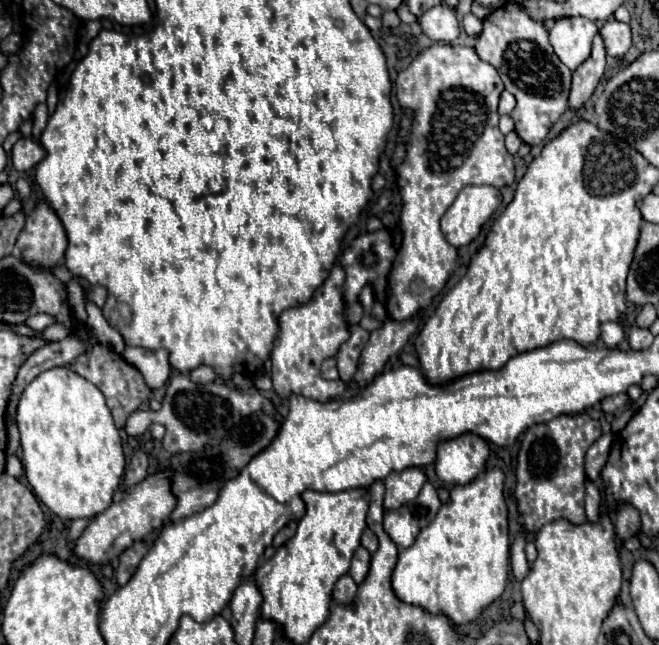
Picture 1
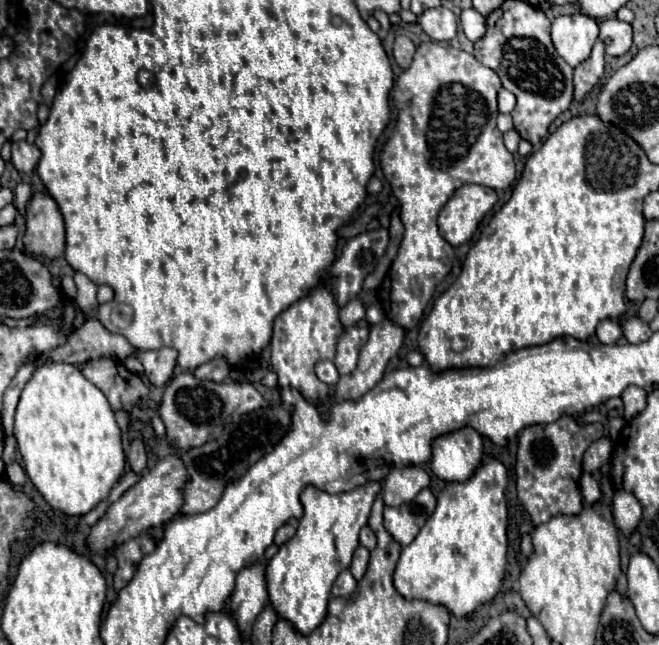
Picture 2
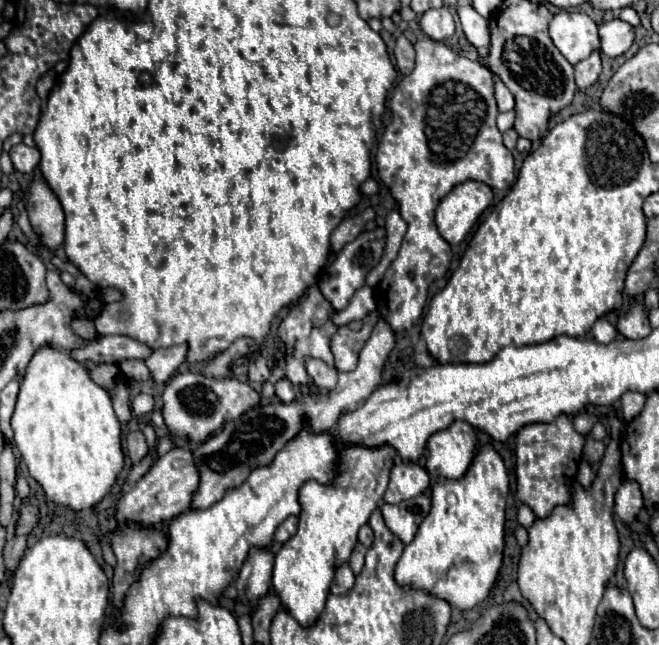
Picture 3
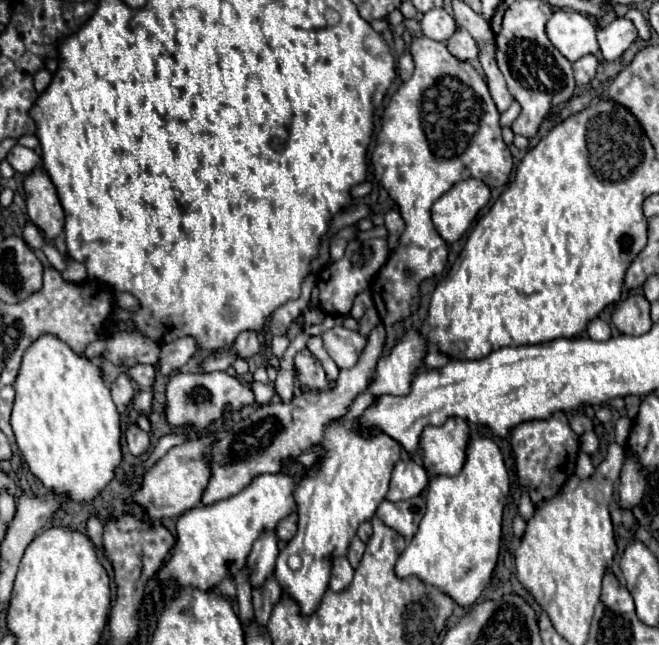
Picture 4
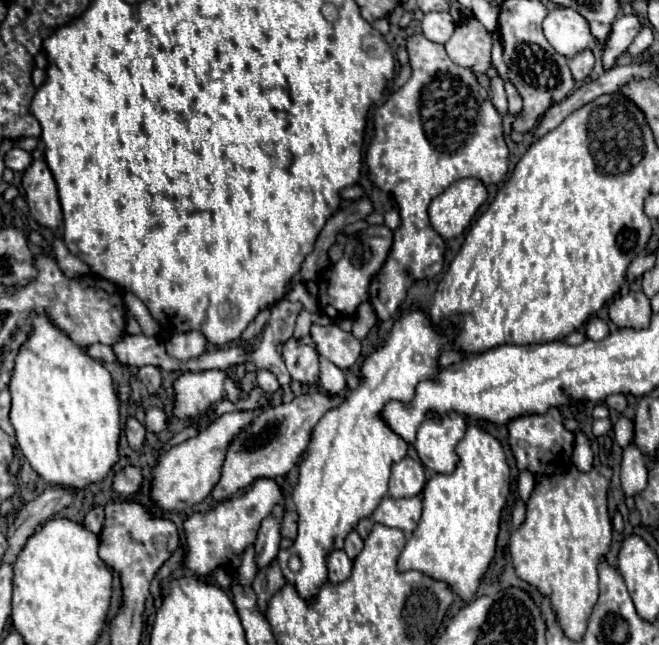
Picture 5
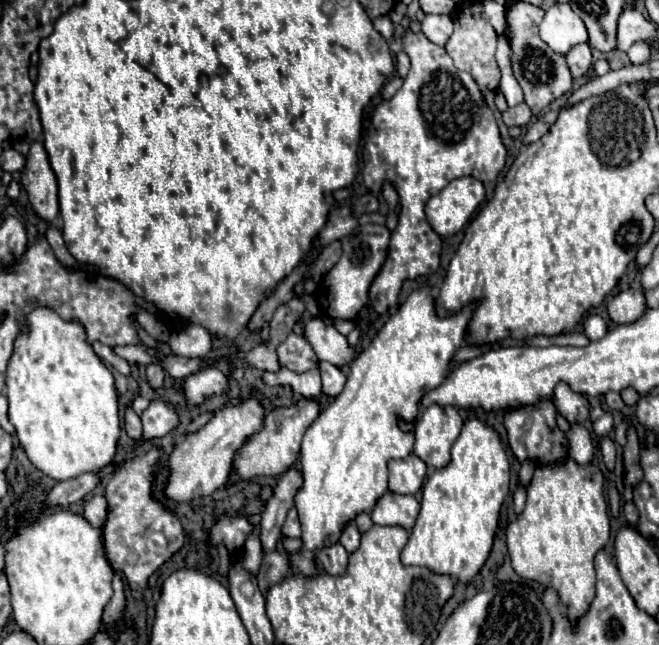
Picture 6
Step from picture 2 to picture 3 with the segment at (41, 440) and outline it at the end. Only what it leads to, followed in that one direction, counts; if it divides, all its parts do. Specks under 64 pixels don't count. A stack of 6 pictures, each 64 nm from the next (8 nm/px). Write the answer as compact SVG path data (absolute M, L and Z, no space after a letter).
M44 346L32 356L20 384L16 410L12 414L12 430L14 442L28 466L30 476L42 486L52 502L68 506L76 512L88 510L96 502L100 502L110 492L124 466L120 422L116 420L108 392L94 384L88 376L88 370L82 364L74 362L66 350Z

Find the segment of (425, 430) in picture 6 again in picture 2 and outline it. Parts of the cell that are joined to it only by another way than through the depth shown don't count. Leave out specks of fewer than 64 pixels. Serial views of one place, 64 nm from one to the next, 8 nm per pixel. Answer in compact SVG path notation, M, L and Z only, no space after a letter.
M462 428L440 436L432 444L432 472L446 482L464 482L482 464L482 436L474 428Z

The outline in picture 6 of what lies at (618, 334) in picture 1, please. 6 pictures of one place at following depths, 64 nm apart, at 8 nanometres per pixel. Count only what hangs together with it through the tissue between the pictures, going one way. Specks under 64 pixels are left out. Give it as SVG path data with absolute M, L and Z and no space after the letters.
M588 316L588 318L584 320L584 330L586 330L586 336L588 336L590 340L600 340L600 338L608 332L606 322L604 322L600 316Z

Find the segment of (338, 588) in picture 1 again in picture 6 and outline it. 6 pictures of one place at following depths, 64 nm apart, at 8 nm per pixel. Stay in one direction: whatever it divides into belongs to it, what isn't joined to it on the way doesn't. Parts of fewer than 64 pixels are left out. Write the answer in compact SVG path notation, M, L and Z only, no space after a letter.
M334 544L332 548L322 548L318 552L318 560L324 572L330 576L340 576L348 568L348 552L344 550L342 544Z

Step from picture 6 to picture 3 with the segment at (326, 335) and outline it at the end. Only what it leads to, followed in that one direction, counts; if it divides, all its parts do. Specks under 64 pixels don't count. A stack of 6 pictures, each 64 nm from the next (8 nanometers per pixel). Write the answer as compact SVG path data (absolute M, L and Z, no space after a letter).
M368 320L360 330L350 330L348 326L338 328L338 332L332 336L332 354L338 372L350 372L356 368L358 354L366 344L370 332L372 332L372 322Z

